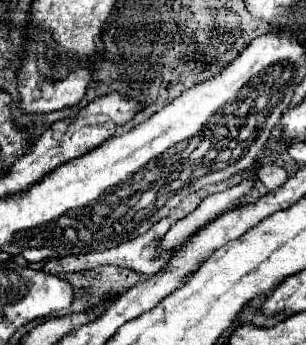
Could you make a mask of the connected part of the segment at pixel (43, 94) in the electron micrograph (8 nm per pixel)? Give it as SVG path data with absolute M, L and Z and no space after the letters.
M32 50L24 60L18 78L20 110L28 114L42 114L76 106L86 94L88 84L90 72L84 68L74 70L66 80L60 82L48 82L46 78L40 78L36 70L36 54Z

